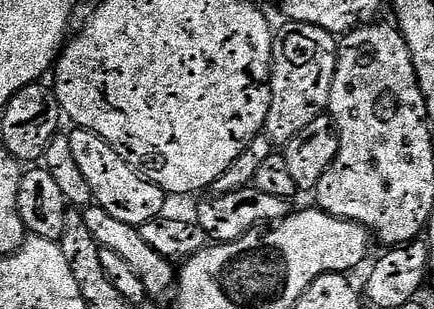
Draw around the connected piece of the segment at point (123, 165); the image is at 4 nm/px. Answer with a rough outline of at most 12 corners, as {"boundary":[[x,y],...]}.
{"boundary":[[71,128],[93,204],[139,227],[168,194],[100,135]]}

